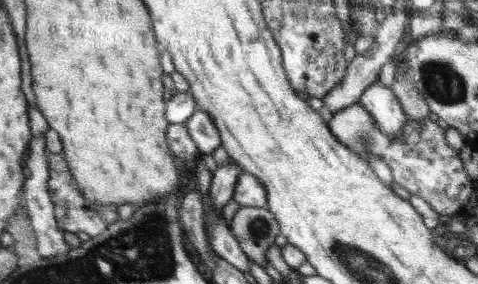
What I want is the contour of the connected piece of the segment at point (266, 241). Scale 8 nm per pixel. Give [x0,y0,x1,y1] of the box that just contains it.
[229,206,279,268]

